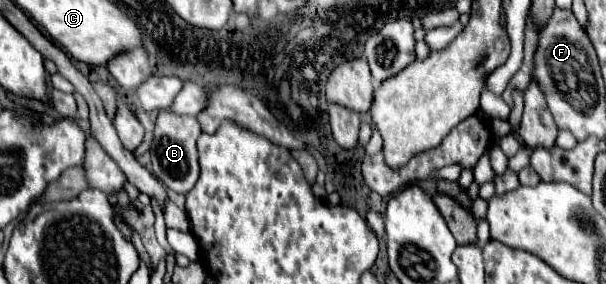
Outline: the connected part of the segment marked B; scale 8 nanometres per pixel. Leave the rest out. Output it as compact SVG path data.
M160 111L154 127L154 141L150 149L152 157L152 171L154 175L172 191L176 193L188 193L196 181L198 181L198 153L196 153L196 141L202 133L200 123L192 115L176 115L172 111Z

